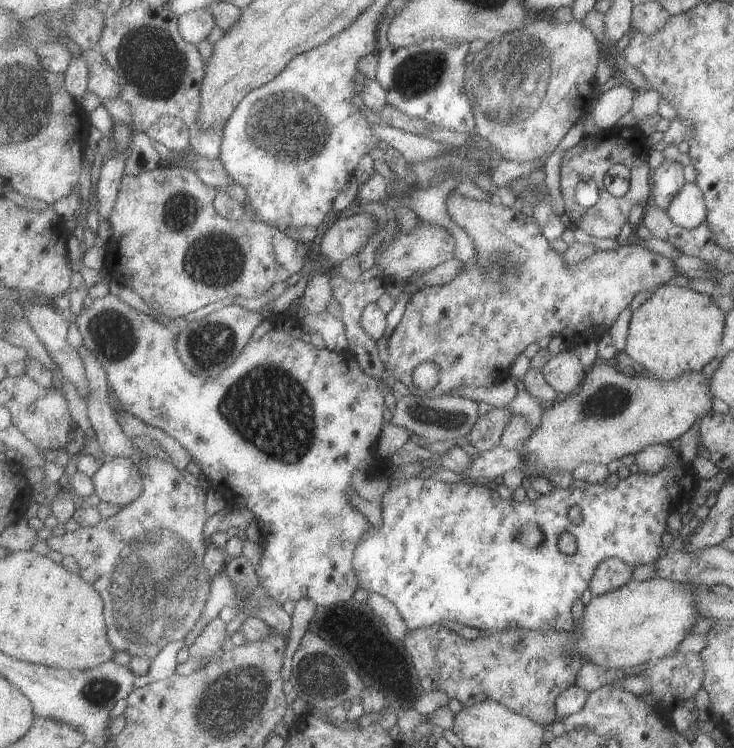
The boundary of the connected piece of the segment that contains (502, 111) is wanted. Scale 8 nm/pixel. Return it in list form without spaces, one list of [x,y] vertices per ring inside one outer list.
[[[545,15],[516,32],[489,41],[487,49],[475,56],[467,72],[468,94],[475,104],[478,133],[500,148],[506,160],[522,163],[547,158],[596,101],[596,73],[601,58],[596,35],[576,19],[567,23],[556,20],[553,24]]]

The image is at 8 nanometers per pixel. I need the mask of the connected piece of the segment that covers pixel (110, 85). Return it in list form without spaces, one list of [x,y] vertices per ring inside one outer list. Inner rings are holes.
[[[94,48],[85,51],[83,55],[91,70],[89,92],[94,92],[102,101],[122,97],[122,76],[108,62],[103,51]]]

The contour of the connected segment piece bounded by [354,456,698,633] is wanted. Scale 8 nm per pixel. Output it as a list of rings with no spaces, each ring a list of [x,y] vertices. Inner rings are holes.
[[[672,456],[670,458],[670,464],[666,468],[662,468],[658,474],[646,474],[646,472],[636,472],[635,474],[629,474],[627,478],[620,479],[618,484],[614,488],[610,488],[606,482],[600,484],[589,484],[588,489],[580,490],[580,488],[569,488],[563,489],[557,486],[553,492],[541,495],[538,500],[524,500],[524,502],[516,502],[513,500],[506,500],[500,497],[500,494],[496,489],[486,487],[484,485],[468,484],[468,482],[452,482],[448,483],[445,481],[439,481],[433,477],[429,479],[420,478],[420,475],[416,475],[412,478],[406,479],[401,483],[394,485],[385,494],[381,501],[383,508],[383,524],[380,526],[374,526],[370,528],[367,536],[364,537],[362,544],[359,544],[357,550],[356,562],[356,574],[360,578],[361,588],[368,592],[378,593],[386,598],[389,598],[398,606],[398,610],[402,612],[402,616],[408,622],[410,629],[418,628],[429,628],[440,625],[441,623],[458,622],[461,624],[468,625],[469,627],[475,628],[475,630],[490,630],[492,633],[513,629],[522,630],[557,630],[564,632],[571,632],[574,628],[575,620],[572,619],[572,604],[582,597],[584,590],[589,588],[590,580],[596,572],[596,568],[603,560],[608,557],[616,557],[624,560],[626,564],[632,564],[632,566],[642,566],[642,564],[655,564],[658,559],[658,554],[663,549],[662,535],[666,531],[668,514],[678,508],[682,502],[686,502],[690,498],[690,492],[694,490],[694,486],[697,485],[697,476],[693,473],[692,465],[686,464],[682,458],[678,456]],[[572,506],[578,506],[582,512],[582,522],[574,524],[568,516],[570,508]],[[524,524],[538,524],[542,534],[544,534],[544,540],[540,546],[532,548],[532,546],[524,546],[520,540],[518,540],[518,534],[520,534],[520,526]],[[562,532],[570,532],[577,542],[577,550],[574,554],[565,554],[558,549],[558,538]]]

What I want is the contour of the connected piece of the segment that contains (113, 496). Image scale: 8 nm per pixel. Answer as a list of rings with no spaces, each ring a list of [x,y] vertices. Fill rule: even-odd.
[[[130,457],[108,460],[93,479],[99,498],[121,508],[136,502],[144,491],[142,470]]]

